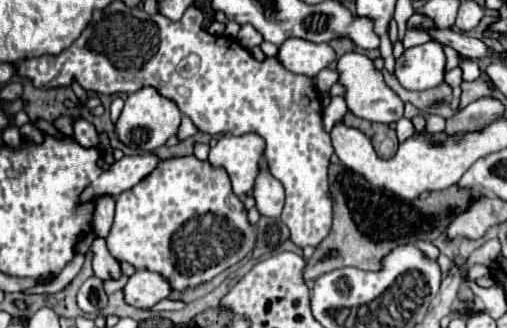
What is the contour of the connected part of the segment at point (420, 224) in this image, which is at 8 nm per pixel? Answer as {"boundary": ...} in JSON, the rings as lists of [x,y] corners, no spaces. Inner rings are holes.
{"boundary":[[[330,164],[328,180],[334,200],[334,226],[330,236],[322,244],[318,244],[312,258],[308,258],[304,266],[306,282],[312,282],[320,274],[344,266],[380,270],[380,262],[384,260],[384,256],[388,256],[388,250],[418,240],[434,242],[440,234],[446,232],[448,222],[452,222],[452,218],[456,218],[460,210],[468,210],[468,202],[472,202],[472,198],[480,198],[482,194],[480,190],[450,186],[442,192],[430,192],[428,198],[418,198],[402,206],[400,198],[392,196],[390,192],[370,188],[370,184],[362,176],[344,170],[342,164]]]}

